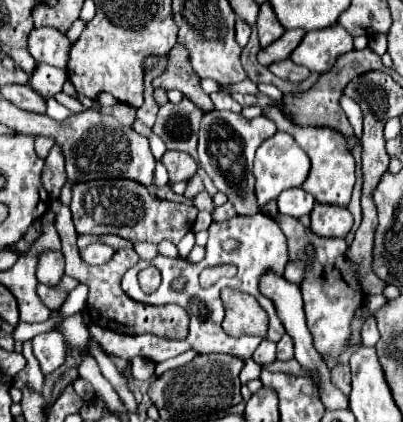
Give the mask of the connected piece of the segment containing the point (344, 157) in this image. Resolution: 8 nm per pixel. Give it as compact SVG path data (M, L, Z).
M270 106L264 114L271 119L279 131L291 133L299 147L309 155L311 159L311 171L307 181L301 185L307 193L315 197L317 203L335 203L335 205L347 205L351 199L351 191L355 185L355 159L351 151L347 149L347 143L343 135L329 127L295 127L277 107Z

